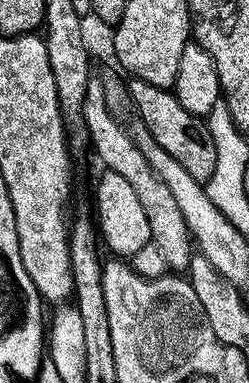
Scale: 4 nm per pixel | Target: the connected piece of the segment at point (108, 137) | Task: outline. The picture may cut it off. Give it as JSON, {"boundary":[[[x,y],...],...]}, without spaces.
{"boundary":[[[94,79],[88,84],[83,116],[85,130],[88,131],[92,145],[103,163],[102,167],[107,171],[118,173],[137,190],[142,209],[145,210],[146,217],[150,220],[152,242],[161,250],[162,257],[166,257],[169,272],[187,272],[191,268],[194,258],[194,241],[188,232],[186,217],[182,217],[182,211],[178,208],[178,201],[175,200],[174,193],[154,173],[137,138],[134,135],[132,137],[112,115],[106,89],[98,79]]]}

